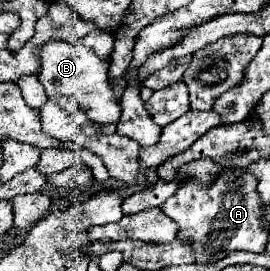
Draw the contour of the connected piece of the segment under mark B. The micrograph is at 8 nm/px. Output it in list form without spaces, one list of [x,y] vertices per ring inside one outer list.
[[[53,41],[41,47],[41,71],[39,81],[45,87],[47,97],[73,97],[85,115],[95,123],[117,123],[121,115],[119,101],[109,85],[109,61],[97,59],[97,55],[85,45],[69,45],[67,41]]]

